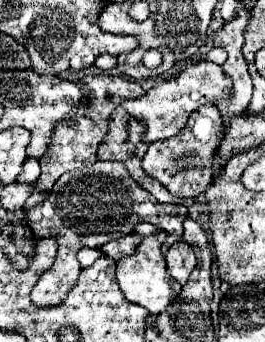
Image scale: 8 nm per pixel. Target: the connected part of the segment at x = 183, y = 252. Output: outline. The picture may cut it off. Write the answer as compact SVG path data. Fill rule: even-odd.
M179 241L179 243L171 245L171 249L167 251L165 259L167 259L167 271L169 271L169 275L177 283L185 285L187 279L189 279L189 275L191 275L191 271L193 271L193 267L195 267L193 247L187 245L185 241Z

